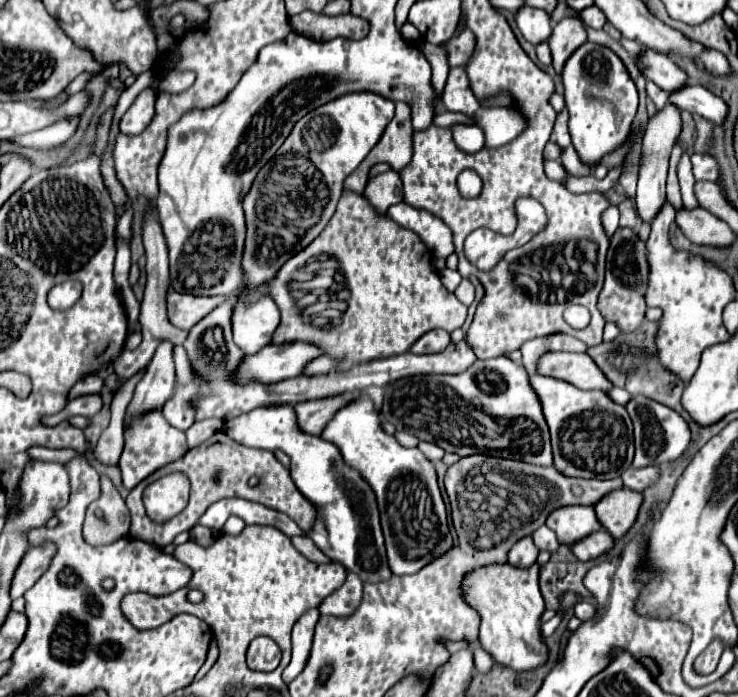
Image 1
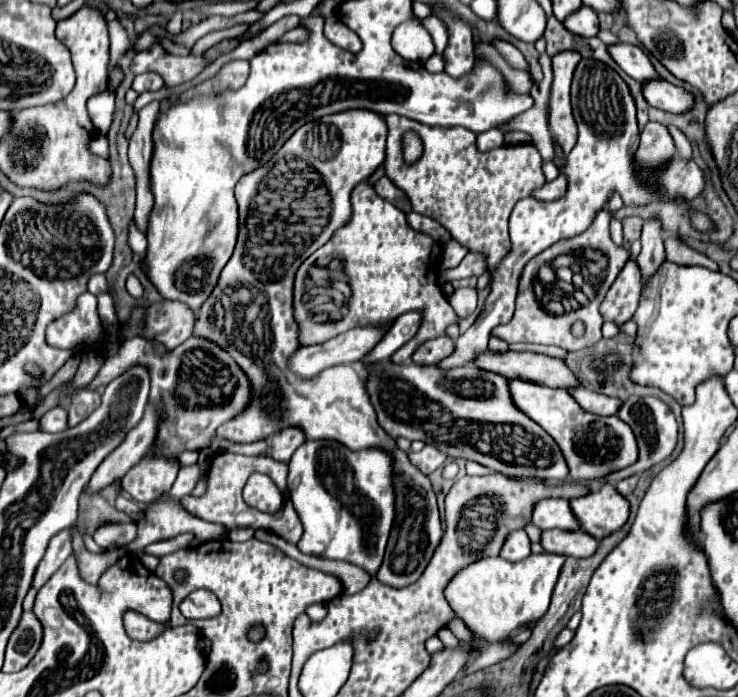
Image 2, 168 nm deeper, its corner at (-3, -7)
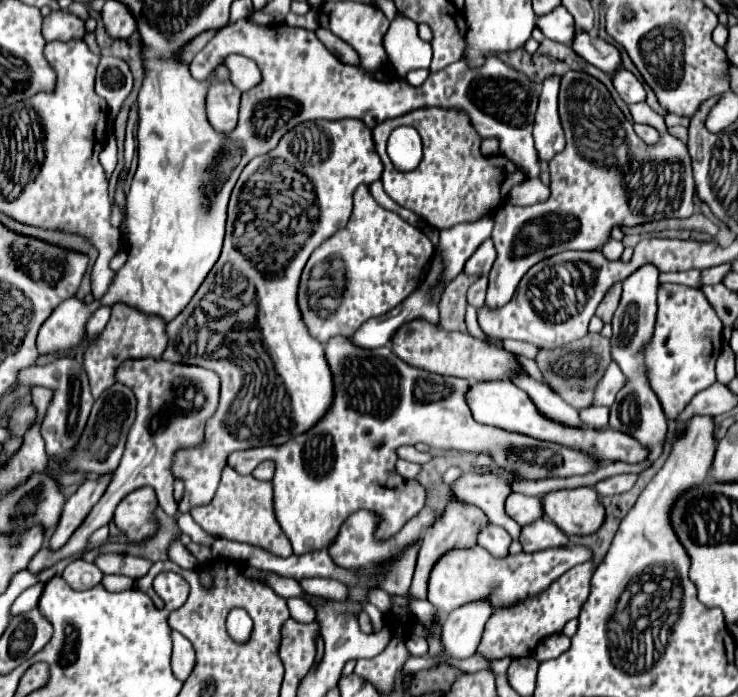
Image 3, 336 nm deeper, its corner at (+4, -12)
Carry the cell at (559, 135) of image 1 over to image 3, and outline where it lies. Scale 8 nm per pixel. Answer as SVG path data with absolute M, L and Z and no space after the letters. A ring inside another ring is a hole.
M547 76L543 82L543 92L539 98L539 110L535 116L533 138L541 160L551 160L565 148L565 134L559 122L557 98L559 98L561 76Z

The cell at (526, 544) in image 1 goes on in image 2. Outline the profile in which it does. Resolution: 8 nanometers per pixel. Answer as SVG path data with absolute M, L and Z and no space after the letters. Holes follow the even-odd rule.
M512 531L500 551L500 557L504 557L506 561L522 561L526 559L526 555L530 555L530 539L524 531Z

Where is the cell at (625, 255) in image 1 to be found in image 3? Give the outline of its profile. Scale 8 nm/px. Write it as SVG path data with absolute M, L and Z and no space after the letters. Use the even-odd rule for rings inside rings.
M619 282L619 284L613 284L609 290L607 290L607 294L605 294L605 298L601 300L601 304L599 304L599 308L597 308L597 316L605 322L605 324L609 324L611 320L613 320L613 314L615 314L615 308L619 306L619 296L621 296L621 288L623 284Z

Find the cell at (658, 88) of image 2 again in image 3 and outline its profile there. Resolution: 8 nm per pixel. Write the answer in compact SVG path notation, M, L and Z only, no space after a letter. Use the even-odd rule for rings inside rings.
M621 68L613 76L613 84L615 84L615 88L625 104L639 104L639 102L645 102L645 98L647 98L645 86L625 68Z

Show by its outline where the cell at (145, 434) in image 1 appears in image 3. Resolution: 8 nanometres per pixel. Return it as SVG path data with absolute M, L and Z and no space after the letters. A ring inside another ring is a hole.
M137 488L119 502L113 516L115 524L129 536L129 540L143 540L157 528L157 520L153 516L157 506L153 488Z

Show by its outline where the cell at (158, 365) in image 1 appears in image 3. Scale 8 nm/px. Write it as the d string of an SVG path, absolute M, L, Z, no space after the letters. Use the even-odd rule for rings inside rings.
M103 474L103 476L99 476L97 480L87 480L87 482L83 482L83 484L77 488L77 492L67 500L67 504L65 504L65 508L63 508L61 520L59 520L59 524L57 524L55 532L53 532L53 536L49 538L49 548L57 550L57 548L61 548L61 546L69 540L71 532L75 532L75 528L77 528L77 526L85 520L85 516L91 512L93 504L103 496L103 492L107 490L111 478L113 478L113 476Z

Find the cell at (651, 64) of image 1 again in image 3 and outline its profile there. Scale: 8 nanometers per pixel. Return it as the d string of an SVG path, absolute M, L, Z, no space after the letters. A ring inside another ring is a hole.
M577 30L571 48L575 48L575 52L581 58L585 58L589 64L597 66L599 70L603 70L611 76L621 68L619 50L613 44L609 44L609 42L597 38L597 36L591 36L591 34L585 34L585 32Z

